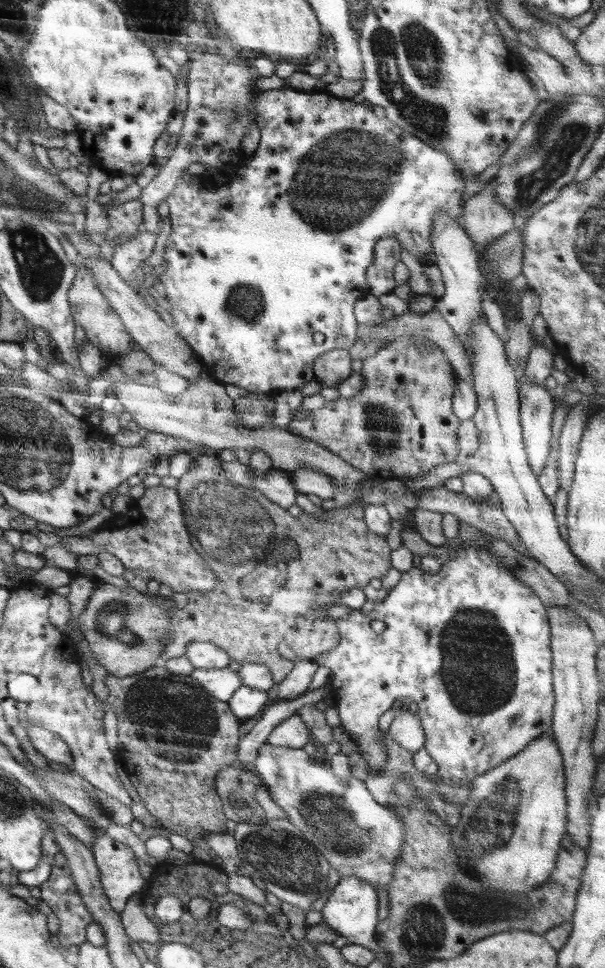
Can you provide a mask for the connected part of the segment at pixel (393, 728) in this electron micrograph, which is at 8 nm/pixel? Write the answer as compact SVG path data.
M398 712L390 725L388 734L406 752L415 754L425 746L425 732L421 725L419 715L412 712Z

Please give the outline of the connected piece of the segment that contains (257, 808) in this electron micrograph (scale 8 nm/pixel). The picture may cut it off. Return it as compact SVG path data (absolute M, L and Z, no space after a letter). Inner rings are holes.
M254 762L248 764L246 770L244 764L241 767L242 769L239 769L236 764L228 766L215 780L215 790L221 797L223 813L227 818L237 823L265 823L269 820L286 818L287 814L274 802L267 784L251 773L256 770Z

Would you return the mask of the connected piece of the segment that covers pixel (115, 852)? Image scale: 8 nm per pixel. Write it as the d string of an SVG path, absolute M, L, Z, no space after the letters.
M105 833L90 846L110 908L120 915L127 900L144 886L145 879L138 869L139 859L128 845Z

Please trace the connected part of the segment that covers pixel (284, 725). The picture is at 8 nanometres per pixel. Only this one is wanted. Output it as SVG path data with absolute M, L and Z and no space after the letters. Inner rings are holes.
M298 714L283 720L267 738L266 744L275 747L300 748L302 749L312 736L305 725L305 722Z

